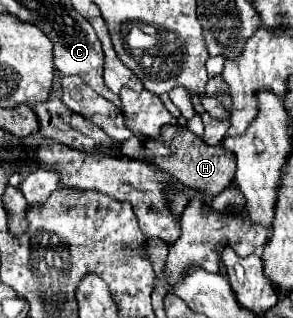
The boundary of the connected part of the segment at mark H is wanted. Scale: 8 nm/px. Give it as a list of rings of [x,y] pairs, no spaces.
[[[165,125],[161,127],[161,133],[157,139],[149,139],[147,145],[141,145],[137,141],[137,137],[123,141],[119,145],[119,151],[115,151],[115,157],[119,159],[149,159],[153,161],[157,167],[161,167],[165,173],[171,173],[181,185],[197,189],[205,195],[219,195],[227,185],[233,183],[235,179],[235,163],[233,163],[233,153],[223,149],[223,147],[207,147],[203,143],[201,137],[197,137],[195,133],[191,133],[187,127],[183,125]]]

